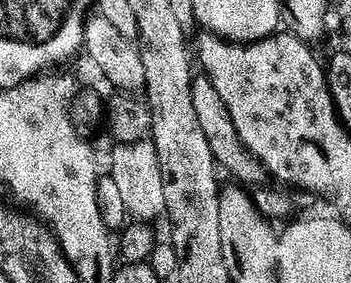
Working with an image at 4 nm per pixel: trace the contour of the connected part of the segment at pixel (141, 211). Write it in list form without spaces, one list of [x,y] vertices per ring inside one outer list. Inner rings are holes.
[[[142,141],[130,146],[120,146],[109,167],[113,182],[113,195],[104,196],[103,218],[110,228],[129,228],[133,224],[152,224],[161,214],[163,185],[159,173],[156,149],[152,141]]]

